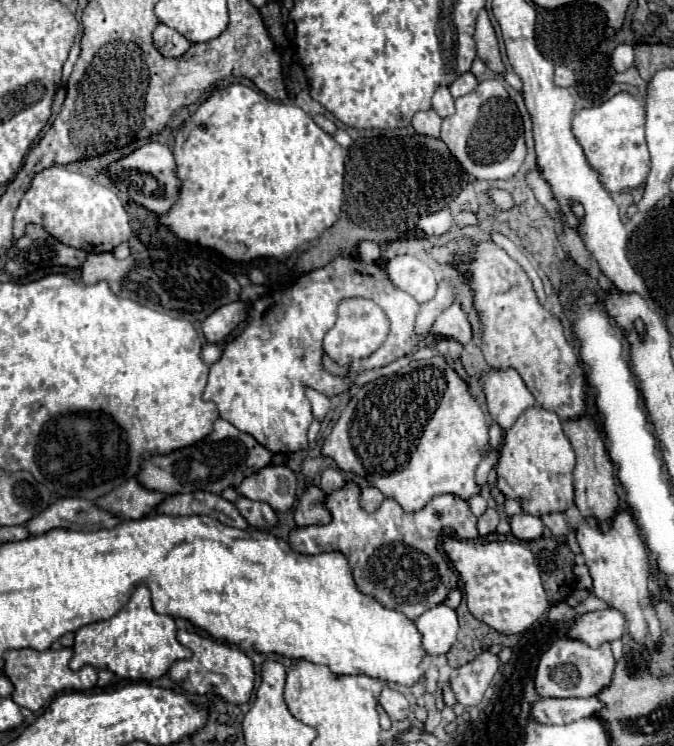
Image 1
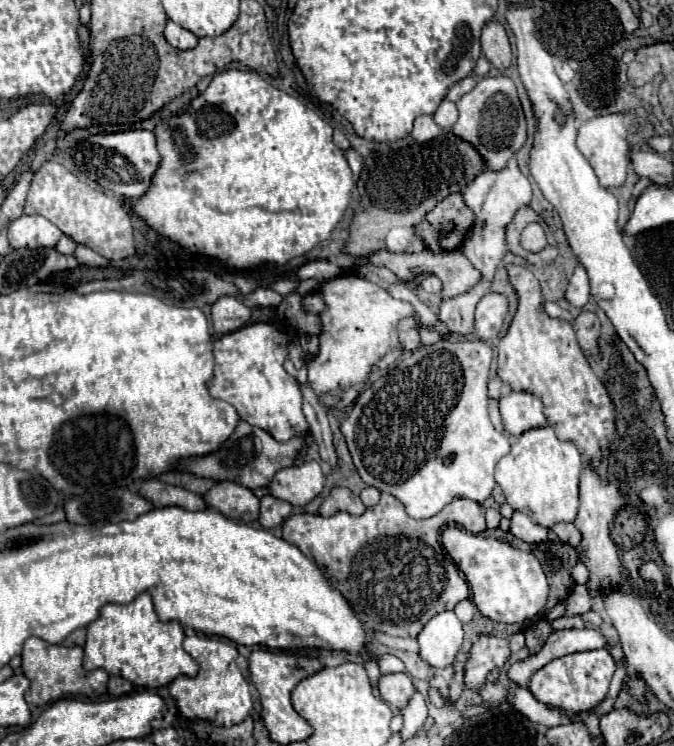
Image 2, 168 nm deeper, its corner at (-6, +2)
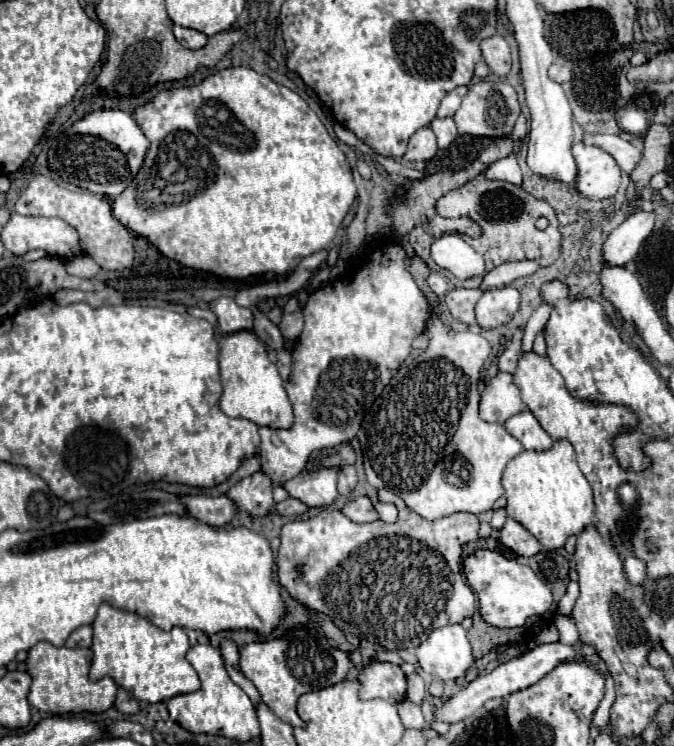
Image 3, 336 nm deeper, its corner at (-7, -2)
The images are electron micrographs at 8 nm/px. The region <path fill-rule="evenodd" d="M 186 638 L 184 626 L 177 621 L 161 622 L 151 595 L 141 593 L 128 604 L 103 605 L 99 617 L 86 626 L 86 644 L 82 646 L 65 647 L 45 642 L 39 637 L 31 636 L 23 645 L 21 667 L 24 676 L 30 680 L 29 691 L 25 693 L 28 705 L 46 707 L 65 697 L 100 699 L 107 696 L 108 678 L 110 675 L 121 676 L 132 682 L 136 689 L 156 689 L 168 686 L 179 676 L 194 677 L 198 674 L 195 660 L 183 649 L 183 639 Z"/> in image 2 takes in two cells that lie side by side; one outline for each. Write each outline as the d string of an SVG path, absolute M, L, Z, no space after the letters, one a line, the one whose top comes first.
M141 593L128 604L103 605L99 617L86 626L83 668L102 668L109 675L129 680L136 689L156 691L179 676L198 674L198 665L183 649L184 638L184 626L177 621L161 622L151 595Z
M31 636L25 640L20 656L22 657L21 667L24 676L30 680L29 691L24 696L28 705L46 707L65 697L94 700L107 696L110 675L102 668L92 671L84 670L84 647L82 646L54 645L39 637Z

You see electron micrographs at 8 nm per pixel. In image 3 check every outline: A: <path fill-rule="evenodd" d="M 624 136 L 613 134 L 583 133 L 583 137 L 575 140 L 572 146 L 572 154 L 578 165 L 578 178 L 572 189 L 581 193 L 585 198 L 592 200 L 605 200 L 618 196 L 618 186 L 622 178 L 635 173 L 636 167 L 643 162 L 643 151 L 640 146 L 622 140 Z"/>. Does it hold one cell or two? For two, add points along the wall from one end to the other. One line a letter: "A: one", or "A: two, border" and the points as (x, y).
A: two, border (580, 139), (602, 147), (607, 151), (624, 176)

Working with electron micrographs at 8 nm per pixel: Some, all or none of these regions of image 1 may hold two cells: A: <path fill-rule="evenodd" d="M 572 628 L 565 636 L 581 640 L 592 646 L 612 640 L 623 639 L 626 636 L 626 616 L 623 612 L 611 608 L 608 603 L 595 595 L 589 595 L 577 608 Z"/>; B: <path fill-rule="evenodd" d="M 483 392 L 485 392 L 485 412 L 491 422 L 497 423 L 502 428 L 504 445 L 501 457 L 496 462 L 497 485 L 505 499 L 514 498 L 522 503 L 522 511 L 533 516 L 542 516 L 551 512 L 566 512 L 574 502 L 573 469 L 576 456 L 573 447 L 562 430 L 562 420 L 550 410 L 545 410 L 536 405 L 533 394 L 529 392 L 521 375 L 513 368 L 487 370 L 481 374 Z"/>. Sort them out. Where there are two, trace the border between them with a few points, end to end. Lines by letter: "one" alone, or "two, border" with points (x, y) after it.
A: two, border (610, 607), (593, 610), (577, 615)
B: two, border (535, 405), (531, 405), (503, 432)

